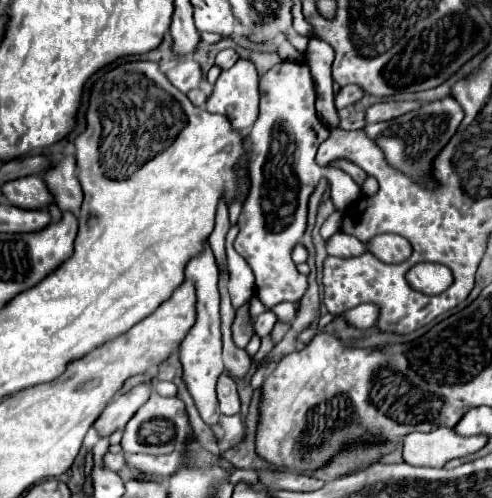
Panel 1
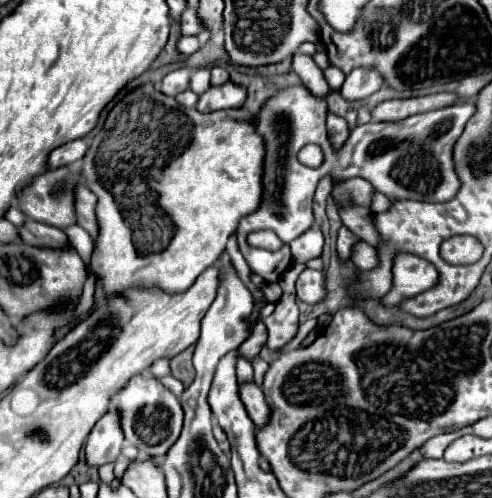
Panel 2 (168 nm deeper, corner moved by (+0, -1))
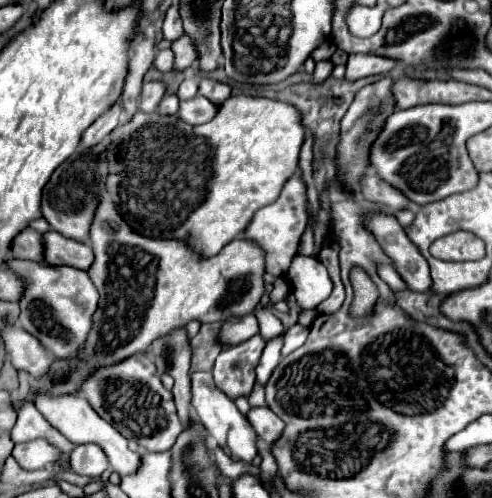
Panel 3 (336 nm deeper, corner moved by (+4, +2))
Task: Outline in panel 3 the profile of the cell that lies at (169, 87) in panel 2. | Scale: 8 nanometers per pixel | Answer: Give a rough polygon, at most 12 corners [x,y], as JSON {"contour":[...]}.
{"contour":[[145,82],[141,112],[155,112],[165,94],[161,82]]}

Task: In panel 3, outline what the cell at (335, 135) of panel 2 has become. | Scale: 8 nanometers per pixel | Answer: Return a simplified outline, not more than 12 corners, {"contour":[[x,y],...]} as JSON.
{"contour":[[391,214],[367,218],[409,290],[431,292],[429,264]]}

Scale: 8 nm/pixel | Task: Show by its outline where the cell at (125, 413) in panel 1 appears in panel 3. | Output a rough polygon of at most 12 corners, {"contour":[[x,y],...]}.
{"contour":[[77,446],[69,456],[75,474],[97,478],[109,468],[103,450]]}

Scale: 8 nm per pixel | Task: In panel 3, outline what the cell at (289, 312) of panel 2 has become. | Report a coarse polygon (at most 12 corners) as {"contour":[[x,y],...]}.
{"contour":[[283,336],[267,342],[259,360],[257,384],[267,384],[279,364]]}

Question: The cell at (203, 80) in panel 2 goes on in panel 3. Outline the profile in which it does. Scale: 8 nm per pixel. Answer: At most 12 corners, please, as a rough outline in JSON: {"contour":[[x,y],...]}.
{"contour":[[183,80],[179,100],[191,100],[197,94],[195,80]]}

